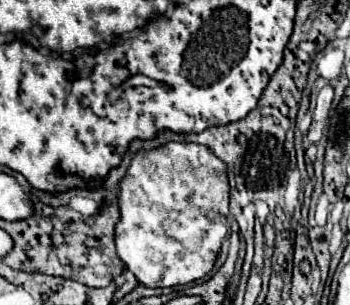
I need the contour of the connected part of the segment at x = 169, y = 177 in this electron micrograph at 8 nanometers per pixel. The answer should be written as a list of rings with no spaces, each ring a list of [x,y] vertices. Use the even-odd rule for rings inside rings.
[[[168,141],[164,147],[156,147],[152,151],[138,151],[130,165],[126,175],[118,181],[118,205],[120,205],[120,221],[116,223],[116,251],[118,257],[124,261],[124,265],[136,275],[136,279],[146,285],[146,287],[174,287],[174,285],[186,285],[192,281],[202,279],[208,275],[214,267],[214,261],[218,257],[222,239],[228,233],[226,225],[226,215],[228,215],[228,203],[230,203],[230,185],[228,185],[228,173],[226,173],[226,163],[210,151],[210,147],[200,145],[200,143],[180,143],[180,141]]]

